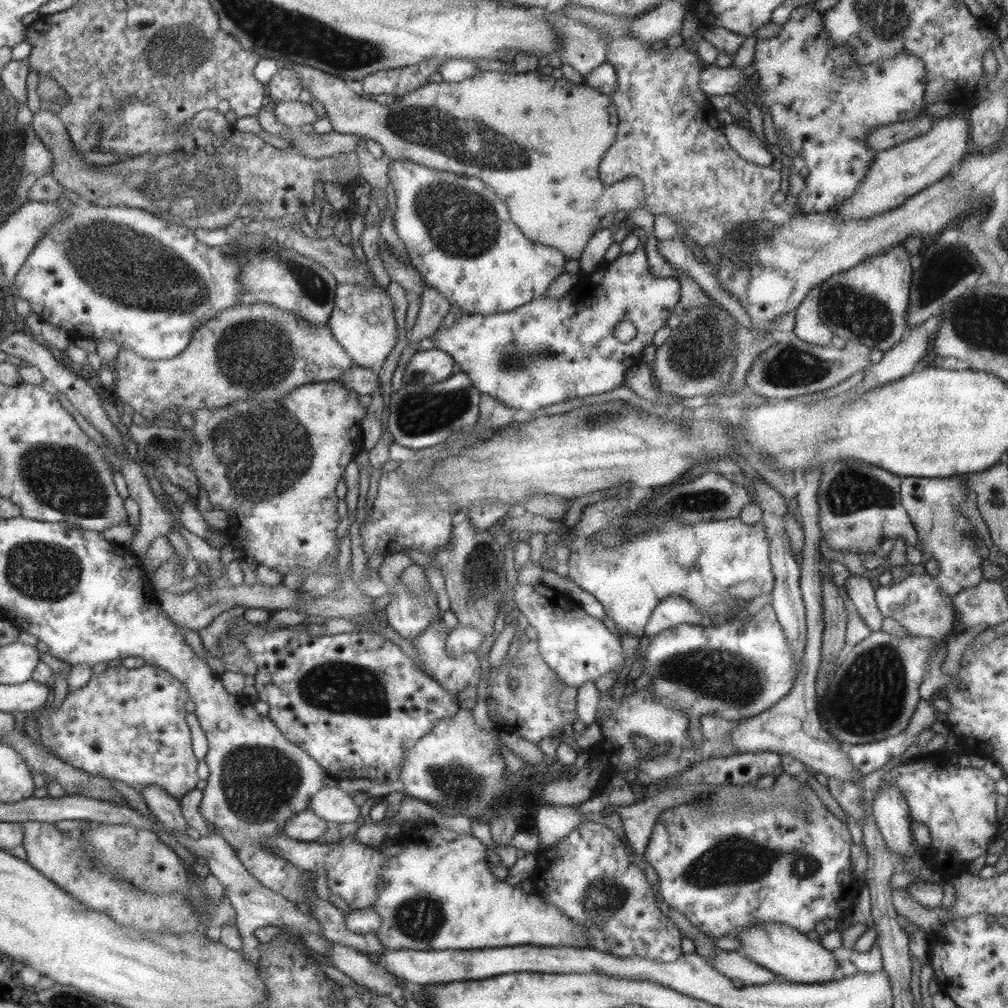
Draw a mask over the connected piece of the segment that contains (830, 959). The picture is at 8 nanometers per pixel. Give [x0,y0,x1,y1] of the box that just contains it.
[736,924,838,984]

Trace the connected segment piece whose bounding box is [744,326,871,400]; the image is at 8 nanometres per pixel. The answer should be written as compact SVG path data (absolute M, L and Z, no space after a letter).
M769 327L769 333L775 338L775 342L761 351L746 370L745 387L747 391L753 392L759 396L765 396L768 399L790 399L791 397L800 398L801 396L814 395L817 396L825 390L833 387L842 381L845 381L853 372L857 370L865 370L868 365L869 351L868 346L847 341L845 346L837 349L831 345L817 346L816 344L807 344L797 340L793 333L784 333L781 330Z

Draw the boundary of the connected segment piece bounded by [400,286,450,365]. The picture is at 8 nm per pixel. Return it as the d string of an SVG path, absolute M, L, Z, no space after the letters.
M426 286L419 296L418 315L411 328L411 337L400 354L400 360L406 365L410 356L417 352L417 343L423 338L429 338L435 329L442 326L445 314L450 310L450 302L431 286Z

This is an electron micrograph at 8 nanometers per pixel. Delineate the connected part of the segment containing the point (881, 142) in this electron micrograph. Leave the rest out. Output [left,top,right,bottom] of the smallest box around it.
[865,114,935,152]

